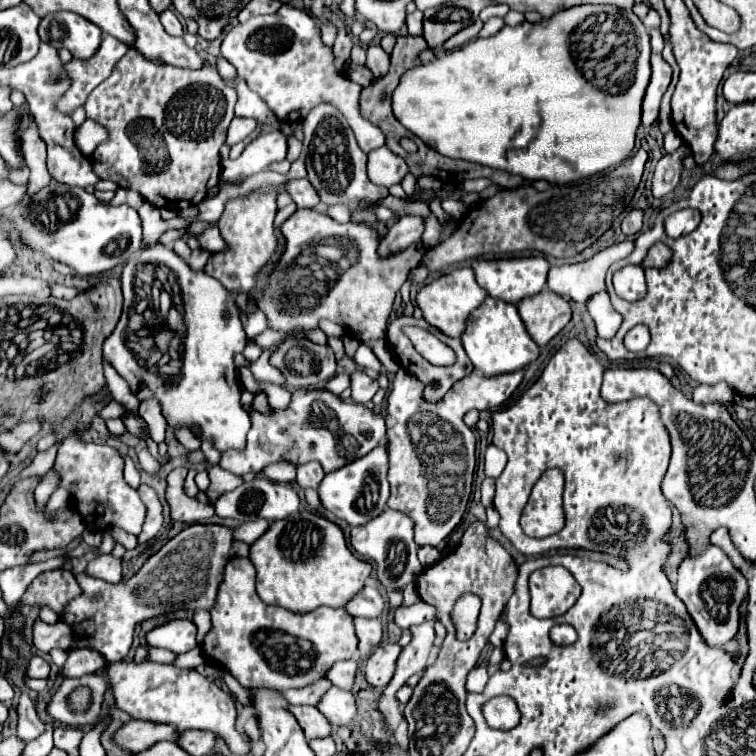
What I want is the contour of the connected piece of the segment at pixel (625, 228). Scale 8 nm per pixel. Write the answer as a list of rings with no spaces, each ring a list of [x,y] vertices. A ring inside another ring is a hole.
[[[641,209],[628,211],[626,217],[624,217],[624,221],[622,221],[622,233],[624,235],[636,235],[642,229],[643,218],[644,212]]]

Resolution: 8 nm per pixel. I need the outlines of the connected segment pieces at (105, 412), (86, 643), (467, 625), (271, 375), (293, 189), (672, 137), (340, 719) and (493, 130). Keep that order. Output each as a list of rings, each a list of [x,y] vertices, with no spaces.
[[[112,400],[103,410],[98,413],[98,416],[100,416],[103,420],[107,421],[109,419],[119,418],[125,413],[126,409],[115,400]]]
[[[196,523],[186,527],[158,553],[154,553],[130,581],[112,585],[80,573],[78,583],[82,587],[82,595],[68,603],[56,625],[46,625],[40,619],[34,623],[34,647],[44,653],[54,647],[90,647],[100,651],[108,663],[120,661],[128,655],[136,623],[178,609],[194,611],[210,609],[214,605],[232,541],[230,527]]]
[[[462,595],[458,603],[454,603],[452,611],[452,623],[456,627],[458,639],[470,639],[476,627],[476,617],[478,617],[481,607],[481,600],[476,595]]]
[[[280,343],[268,347],[262,351],[262,355],[258,357],[258,361],[254,361],[250,365],[250,371],[252,375],[258,379],[258,381],[270,381],[270,383],[276,383],[276,385],[284,385],[284,379],[282,379],[282,371],[278,371],[278,367],[272,367],[270,363],[270,355],[278,349]]]
[[[290,179],[290,181],[286,181],[284,183],[284,193],[288,193],[298,207],[314,207],[316,203],[320,203],[318,193],[314,191],[314,187],[310,185],[308,179]]]
[[[670,131],[670,133],[666,133],[666,137],[664,137],[664,151],[666,153],[674,153],[682,143],[680,143],[682,139],[680,139],[680,135],[676,133],[676,131]]]
[[[332,687],[316,703],[316,709],[322,711],[322,715],[326,715],[332,727],[340,727],[340,725],[350,723],[352,717],[356,715],[356,701],[350,691]]]
[[[578,5],[570,7],[566,11],[558,11],[558,15],[552,15],[550,19],[542,19],[540,23],[520,23],[516,27],[504,25],[496,35],[488,39],[474,39],[460,49],[448,51],[442,57],[432,59],[430,63],[416,65],[408,69],[398,87],[392,93],[392,111],[394,117],[416,137],[420,137],[428,147],[434,147],[440,151],[440,155],[446,155],[450,159],[468,159],[472,163],[482,163],[494,169],[508,171],[512,175],[520,175],[528,181],[546,179],[553,184],[564,185],[579,183],[582,179],[602,173],[606,169],[612,169],[626,161],[632,153],[636,129],[640,125],[640,105],[644,97],[644,89],[650,81],[650,35],[642,21],[622,7],[614,5]]]

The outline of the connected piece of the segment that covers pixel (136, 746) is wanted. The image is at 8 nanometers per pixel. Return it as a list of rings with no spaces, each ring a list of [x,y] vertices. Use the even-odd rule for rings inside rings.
[[[130,719],[118,731],[112,733],[112,741],[116,747],[138,753],[152,747],[158,741],[174,741],[176,727],[162,725],[162,723],[146,723],[142,719]]]

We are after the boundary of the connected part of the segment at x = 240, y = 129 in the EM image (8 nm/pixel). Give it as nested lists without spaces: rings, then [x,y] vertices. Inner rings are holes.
[[[240,117],[232,119],[230,129],[228,129],[228,139],[226,139],[226,143],[228,143],[230,147],[236,145],[236,141],[238,141],[238,139],[244,139],[248,133],[252,133],[252,129],[254,129],[256,125],[258,125],[256,119],[240,119]]]

